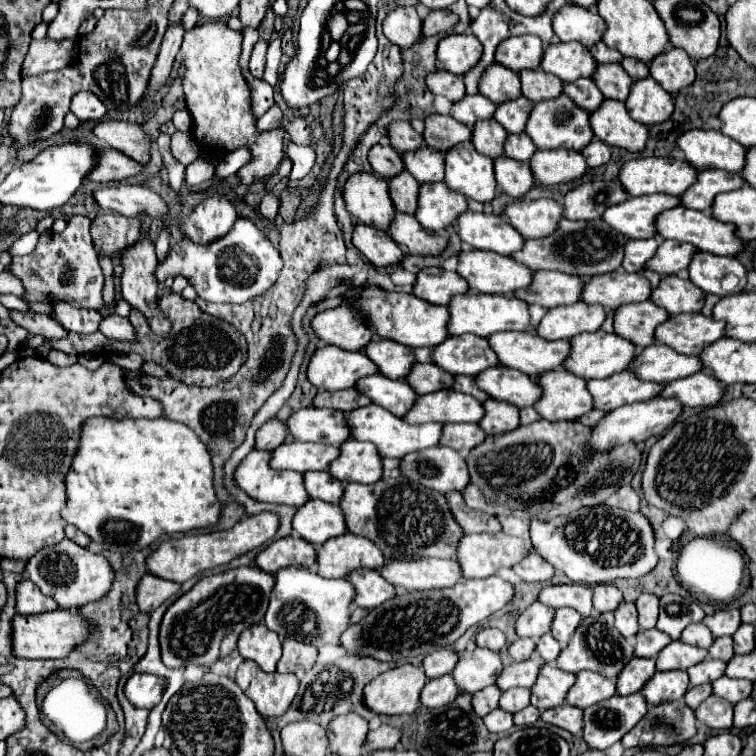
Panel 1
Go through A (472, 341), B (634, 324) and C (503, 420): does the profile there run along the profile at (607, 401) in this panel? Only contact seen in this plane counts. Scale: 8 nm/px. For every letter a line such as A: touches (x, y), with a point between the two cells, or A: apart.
A: apart
B: apart
C: apart

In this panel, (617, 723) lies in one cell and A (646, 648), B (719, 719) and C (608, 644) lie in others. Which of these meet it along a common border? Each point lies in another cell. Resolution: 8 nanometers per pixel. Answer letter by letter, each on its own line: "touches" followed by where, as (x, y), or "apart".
A: apart
B: apart
C: apart

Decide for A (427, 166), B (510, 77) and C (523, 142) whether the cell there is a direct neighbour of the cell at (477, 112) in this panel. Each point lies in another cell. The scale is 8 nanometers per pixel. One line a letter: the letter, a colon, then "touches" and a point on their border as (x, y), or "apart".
A: apart
B: touches (487, 98)
C: apart

